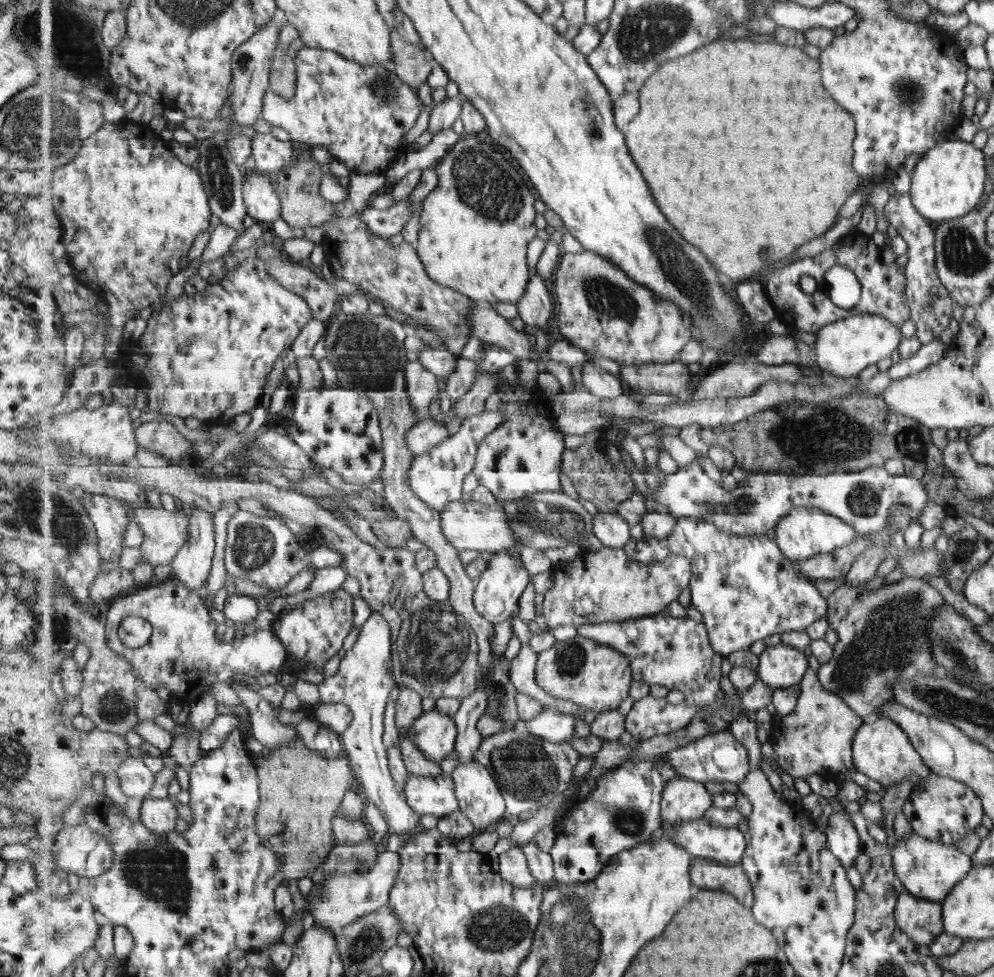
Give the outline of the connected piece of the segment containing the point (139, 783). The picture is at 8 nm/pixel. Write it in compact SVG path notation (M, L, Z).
M129 756L116 774L122 792L129 798L145 800L145 797L153 790L155 774L153 770L145 766L143 760Z

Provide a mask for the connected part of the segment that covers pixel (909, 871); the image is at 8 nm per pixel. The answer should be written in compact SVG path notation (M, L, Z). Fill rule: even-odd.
M917 833L896 840L889 853L896 876L903 882L904 890L912 896L939 904L973 868L970 856L962 853L955 845L929 840Z

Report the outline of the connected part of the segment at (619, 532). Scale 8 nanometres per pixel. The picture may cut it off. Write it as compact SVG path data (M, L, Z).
M617 513L594 514L595 537L611 548L625 548L631 543L631 525Z

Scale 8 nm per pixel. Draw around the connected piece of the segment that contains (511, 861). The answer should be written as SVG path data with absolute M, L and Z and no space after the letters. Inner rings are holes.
M512 846L499 854L498 866L500 876L517 888L533 888L538 883L531 873L528 858L521 847Z

